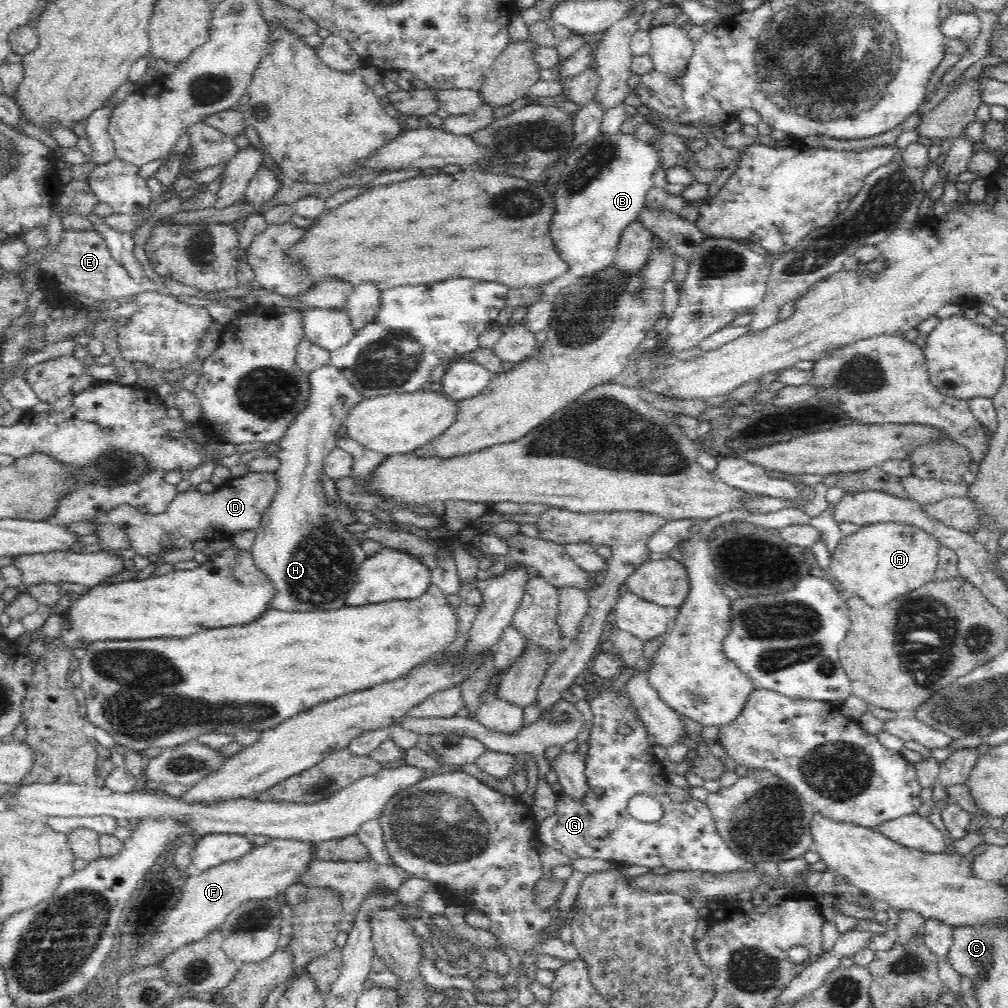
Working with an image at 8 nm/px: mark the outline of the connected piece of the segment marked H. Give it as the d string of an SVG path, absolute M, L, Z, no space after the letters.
M328 360L326 364L308 373L306 404L279 440L280 449L275 454L279 462L278 470L274 472L276 492L268 508L260 516L260 526L255 530L257 537L251 548L255 563L268 573L278 587L278 596L273 602L273 608L278 611L317 612L345 607L356 573L366 560L367 554L361 545L362 535L350 532L348 525L340 523L337 508L326 499L322 473L326 457L337 447L336 434L340 426L343 426L348 410L362 399L362 395L343 370Z

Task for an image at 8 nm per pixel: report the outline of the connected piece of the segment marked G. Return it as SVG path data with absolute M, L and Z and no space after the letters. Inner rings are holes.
M612 691L597 693L590 702L593 710L593 727L590 732L590 749L586 756L585 772L589 784L586 802L574 802L570 796L560 794L556 801L556 812L545 820L538 829L540 842L560 850L570 859L588 857L612 860L615 865L628 862L632 865L647 866L650 869L666 866L672 871L702 871L720 874L732 870L757 868L752 863L742 861L738 855L722 840L715 820L706 801L690 798L685 802L674 802L666 788L668 773L664 762L658 760L647 740L647 730L632 708L627 694L613 695ZM634 795L646 795L661 802L663 817L658 822L645 823L634 818L627 809L629 800Z

